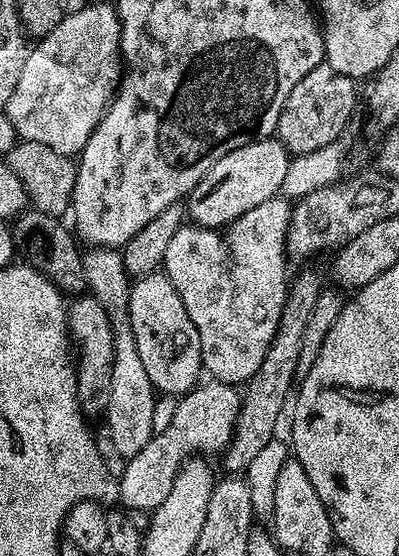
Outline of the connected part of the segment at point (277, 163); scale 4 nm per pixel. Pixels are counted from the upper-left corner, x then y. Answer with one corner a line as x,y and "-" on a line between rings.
276,138
253,140
247,146
223,154
187,197
187,216
199,228
224,229
232,220
255,210
263,202
274,199
287,178
291,154

